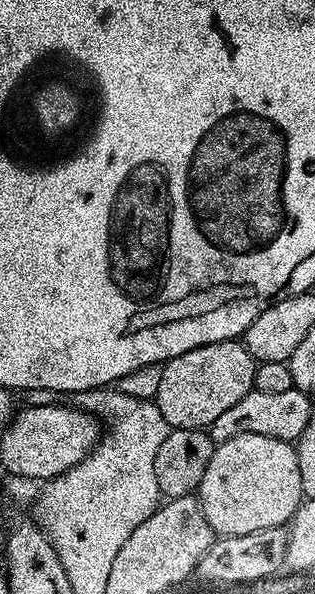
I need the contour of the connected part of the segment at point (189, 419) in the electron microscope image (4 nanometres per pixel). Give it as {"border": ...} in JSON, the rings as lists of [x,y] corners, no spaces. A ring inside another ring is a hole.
{"border":[[[241,340],[208,343],[204,347],[196,347],[196,351],[184,351],[184,355],[162,365],[163,375],[153,402],[160,407],[160,415],[164,415],[171,429],[206,429],[222,412],[228,411],[228,407],[240,403],[244,395],[254,392],[254,376],[258,367],[259,362],[254,360]]]}

